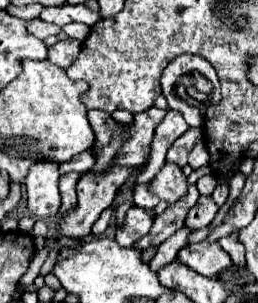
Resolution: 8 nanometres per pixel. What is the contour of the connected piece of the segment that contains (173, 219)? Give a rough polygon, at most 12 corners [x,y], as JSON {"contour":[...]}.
{"contour":[[188,188],[186,202],[168,206],[136,246],[158,246],[184,226],[200,193]]}

